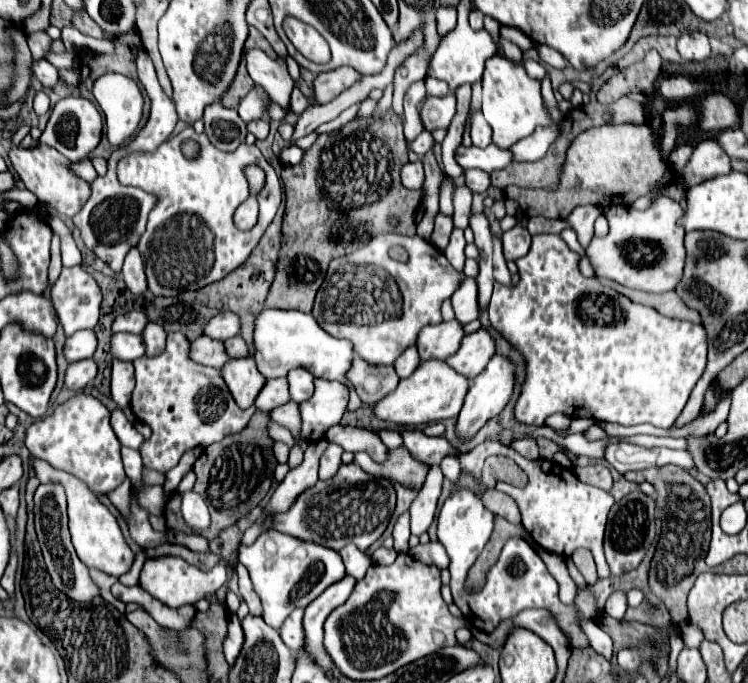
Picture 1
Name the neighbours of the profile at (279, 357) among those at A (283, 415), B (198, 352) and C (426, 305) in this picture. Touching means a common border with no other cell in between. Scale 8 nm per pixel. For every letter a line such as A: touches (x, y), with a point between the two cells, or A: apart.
A: apart
B: apart
C: touches (332, 334)

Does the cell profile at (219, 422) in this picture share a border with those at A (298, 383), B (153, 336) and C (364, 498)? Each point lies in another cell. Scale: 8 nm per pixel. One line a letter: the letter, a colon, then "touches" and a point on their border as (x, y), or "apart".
A: apart
B: touches (162, 351)
C: apart

